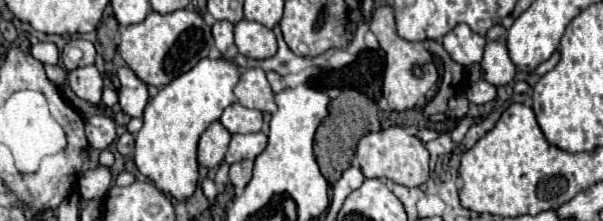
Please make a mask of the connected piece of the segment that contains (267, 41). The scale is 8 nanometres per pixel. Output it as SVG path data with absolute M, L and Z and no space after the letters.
M240 20L236 24L234 40L236 40L236 48L242 56L256 58L256 60L272 58L278 50L274 32L266 26L258 24L258 22L250 22L250 20Z

